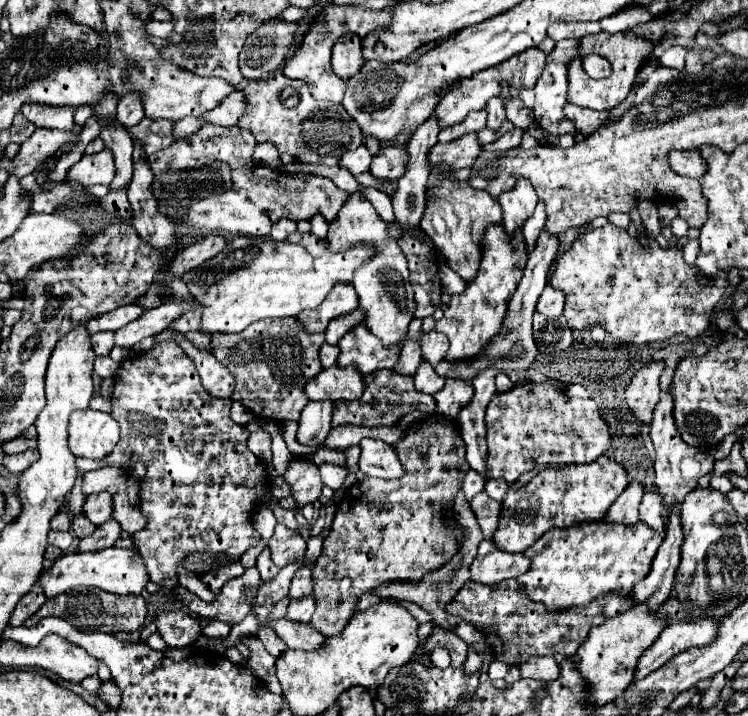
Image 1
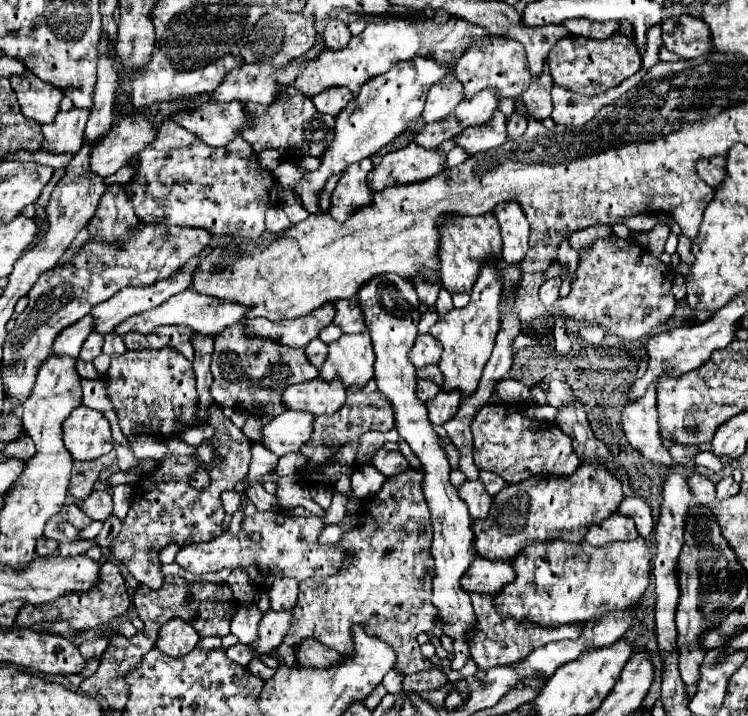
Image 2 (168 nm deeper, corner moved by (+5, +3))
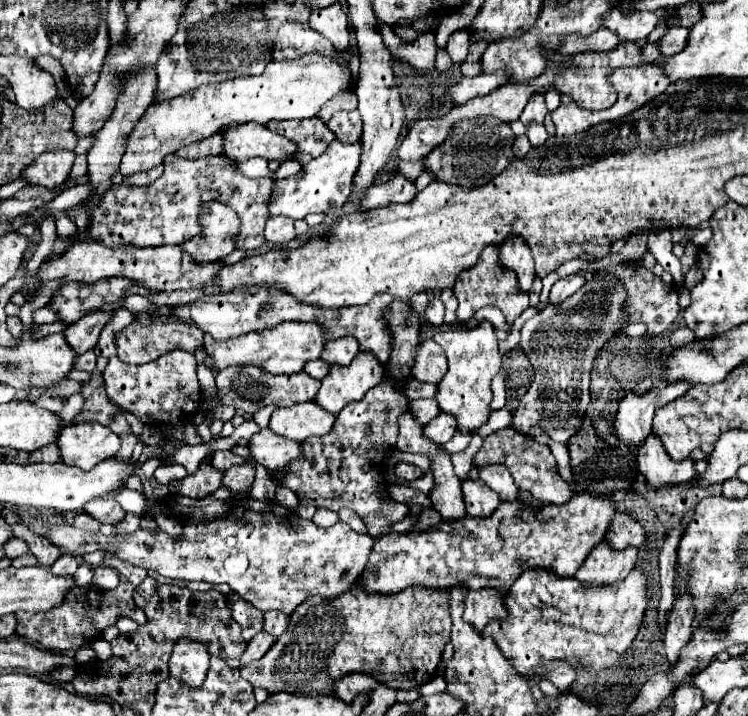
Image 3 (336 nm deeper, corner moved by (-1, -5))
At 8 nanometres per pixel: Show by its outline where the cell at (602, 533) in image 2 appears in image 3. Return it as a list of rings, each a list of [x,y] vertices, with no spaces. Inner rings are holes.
[[[602,541],[592,549],[582,567],[576,571],[576,579],[588,585],[620,581],[632,571],[636,559],[638,559],[636,547],[626,547],[622,551],[616,551],[608,545],[608,541]]]

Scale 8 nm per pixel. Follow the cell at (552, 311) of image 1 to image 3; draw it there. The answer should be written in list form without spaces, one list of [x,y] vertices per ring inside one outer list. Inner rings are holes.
[[[570,275],[570,277],[566,277],[566,279],[556,281],[556,283],[552,285],[548,303],[550,303],[550,305],[560,305],[560,303],[566,301],[568,297],[572,297],[582,285],[584,285],[584,277],[580,277],[580,275]]]

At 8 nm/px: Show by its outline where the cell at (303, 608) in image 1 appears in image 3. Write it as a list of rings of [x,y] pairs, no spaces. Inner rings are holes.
[[[264,631],[258,633],[258,635],[248,643],[244,655],[240,657],[240,665],[248,665],[248,663],[264,657],[264,653],[266,653],[266,651],[270,649],[270,645],[274,645],[274,643],[276,643],[276,637],[274,637],[274,635],[264,633]]]

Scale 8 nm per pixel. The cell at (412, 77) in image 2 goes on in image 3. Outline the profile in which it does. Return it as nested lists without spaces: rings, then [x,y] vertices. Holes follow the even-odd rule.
[[[332,141],[328,149],[304,165],[304,171],[296,177],[278,179],[272,187],[270,197],[270,215],[286,215],[290,219],[304,219],[308,213],[322,213],[330,207],[342,207],[352,191],[352,177],[356,173],[356,167],[360,165],[362,155],[362,143],[340,143]]]

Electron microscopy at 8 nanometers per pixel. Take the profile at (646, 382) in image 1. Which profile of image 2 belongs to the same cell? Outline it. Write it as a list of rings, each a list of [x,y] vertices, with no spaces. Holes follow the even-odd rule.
[[[650,385],[640,401],[630,403],[622,409],[622,429],[628,443],[648,461],[668,467],[676,465],[660,439],[656,415],[656,385]]]

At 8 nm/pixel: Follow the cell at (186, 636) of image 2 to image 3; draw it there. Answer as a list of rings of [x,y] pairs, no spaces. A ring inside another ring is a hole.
[[[178,639],[170,657],[170,675],[180,677],[192,687],[200,687],[208,671],[208,661],[210,655],[202,643],[192,639]]]

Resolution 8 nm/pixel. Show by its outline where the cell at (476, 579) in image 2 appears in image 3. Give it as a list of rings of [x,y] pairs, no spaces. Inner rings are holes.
[[[478,589],[470,591],[466,595],[466,609],[464,609],[464,619],[478,629],[484,629],[488,621],[506,617],[508,609],[504,603],[506,595],[500,593],[498,589]]]

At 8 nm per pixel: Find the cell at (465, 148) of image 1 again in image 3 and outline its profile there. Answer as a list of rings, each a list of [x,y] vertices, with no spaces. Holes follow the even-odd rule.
[[[394,173],[394,177],[390,177],[386,183],[372,185],[372,189],[364,193],[364,201],[360,201],[360,205],[364,209],[372,209],[388,203],[406,203],[406,201],[412,201],[416,193],[418,189],[412,179],[406,179],[404,175]]]

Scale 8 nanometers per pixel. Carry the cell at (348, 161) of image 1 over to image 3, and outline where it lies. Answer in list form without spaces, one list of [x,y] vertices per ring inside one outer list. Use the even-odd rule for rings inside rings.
[[[286,161],[280,165],[280,169],[276,171],[276,179],[284,179],[284,177],[292,177],[302,173],[302,165],[298,161]]]

